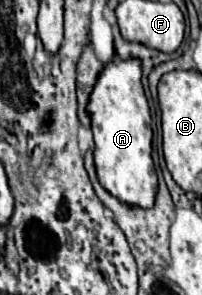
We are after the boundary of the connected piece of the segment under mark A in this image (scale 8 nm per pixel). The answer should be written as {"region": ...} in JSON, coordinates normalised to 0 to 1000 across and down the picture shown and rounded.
{"region":[[[564,193],[535,207],[446,315],[426,376],[455,417],[465,553],[505,634],[604,688],[752,702],[782,620],[752,553],[752,397],[703,295],[693,200],[653,193],[604,207]]]}

